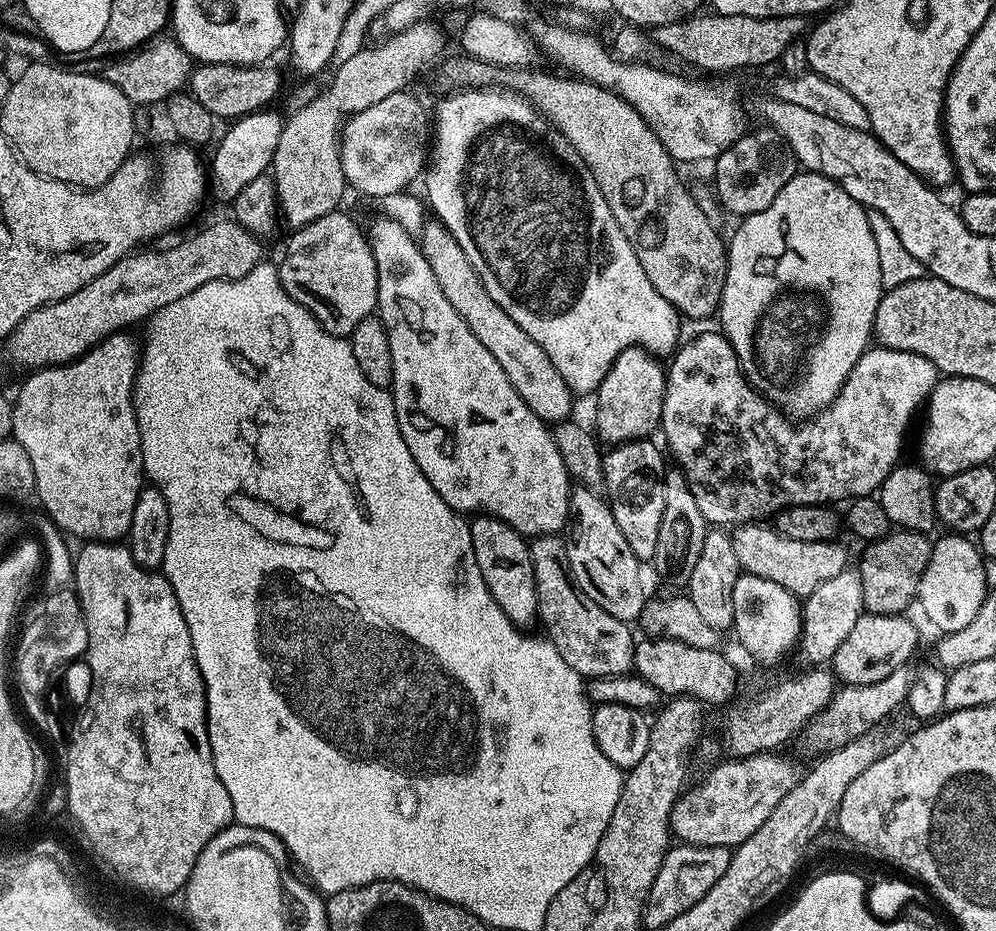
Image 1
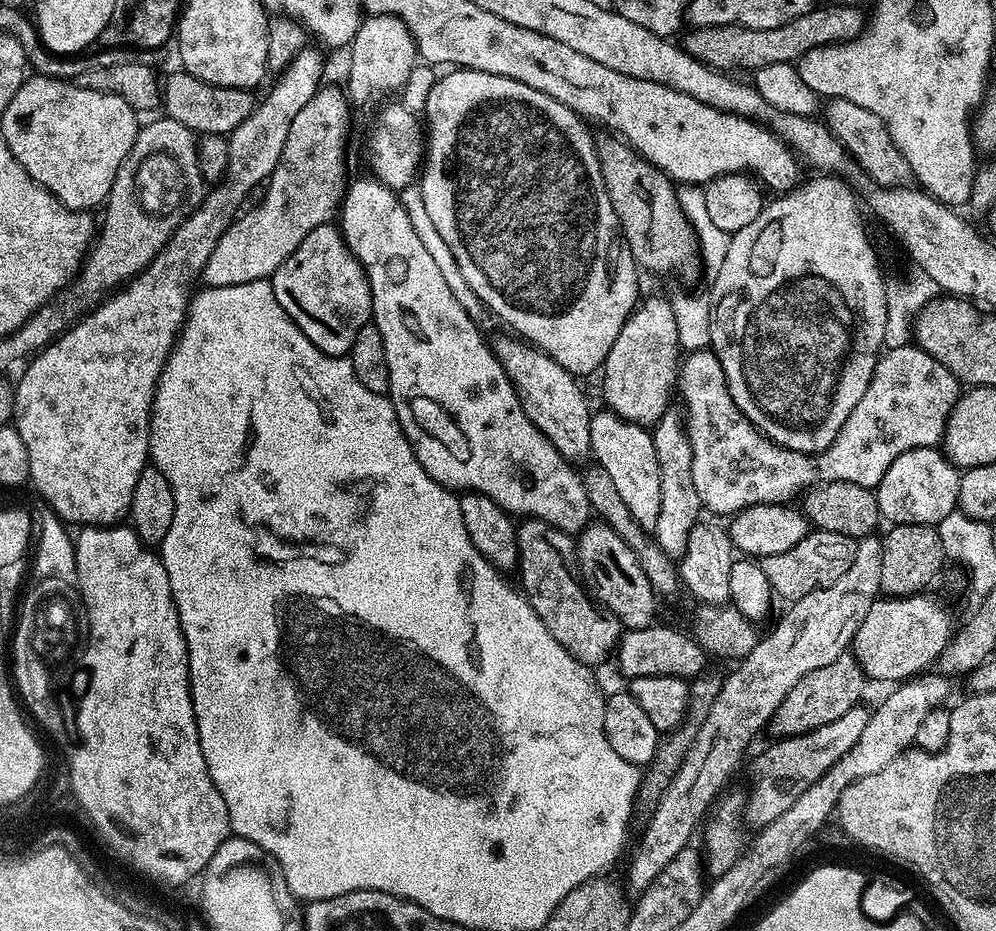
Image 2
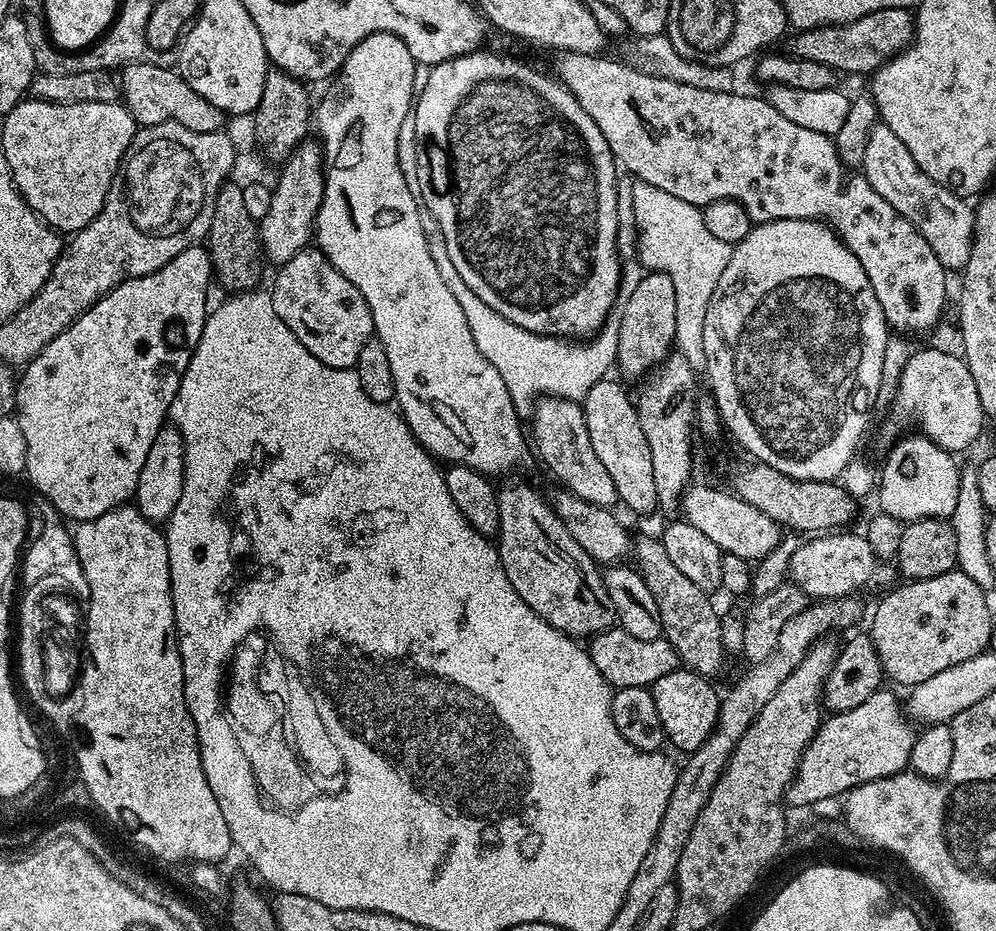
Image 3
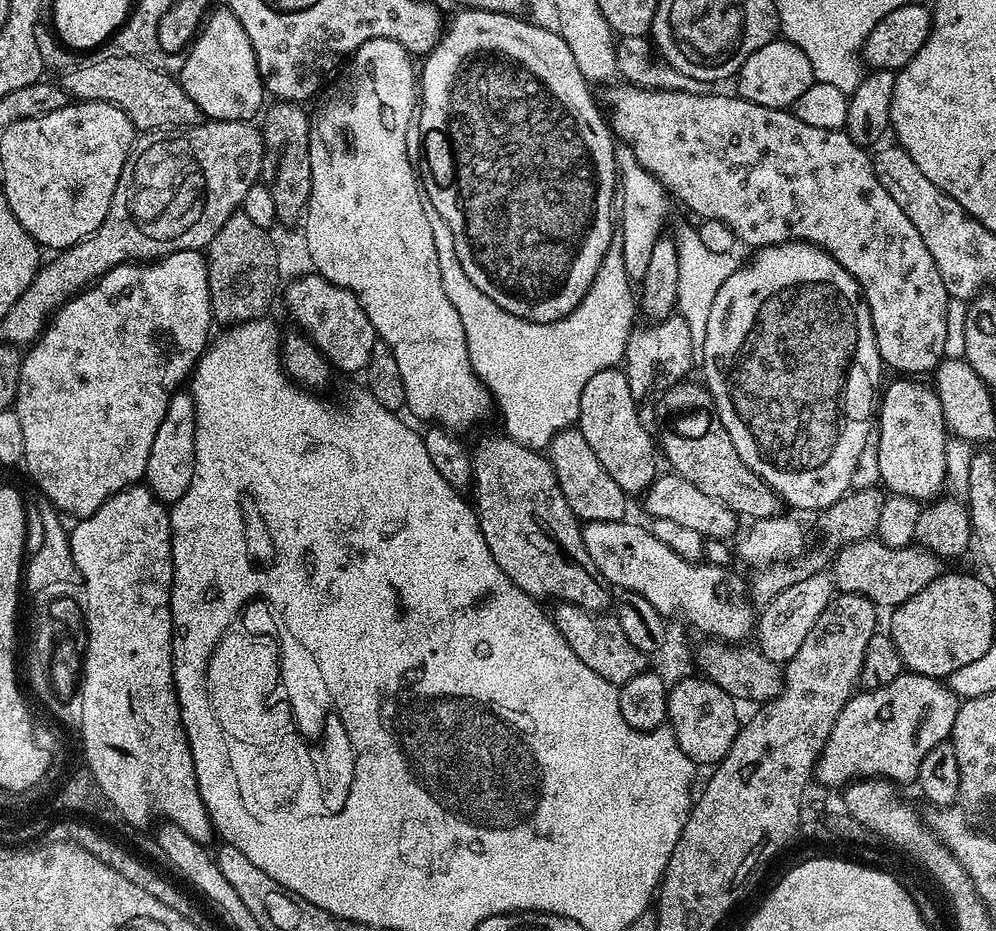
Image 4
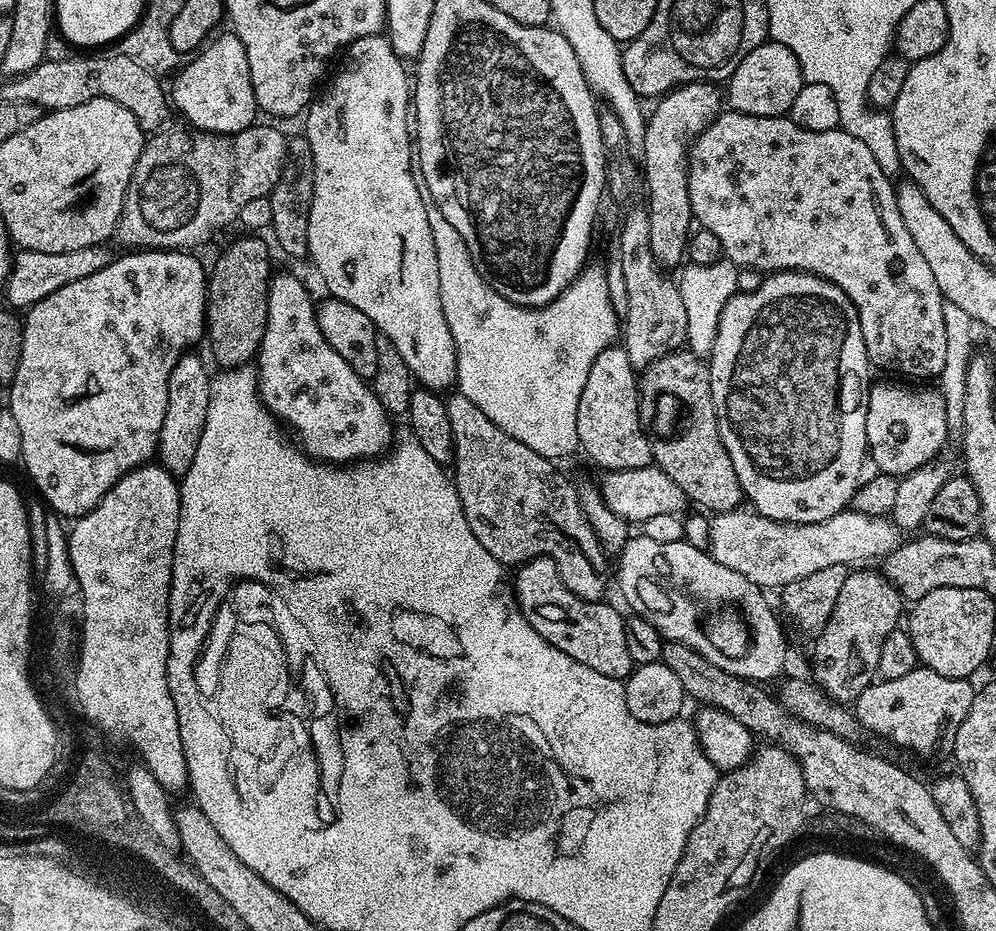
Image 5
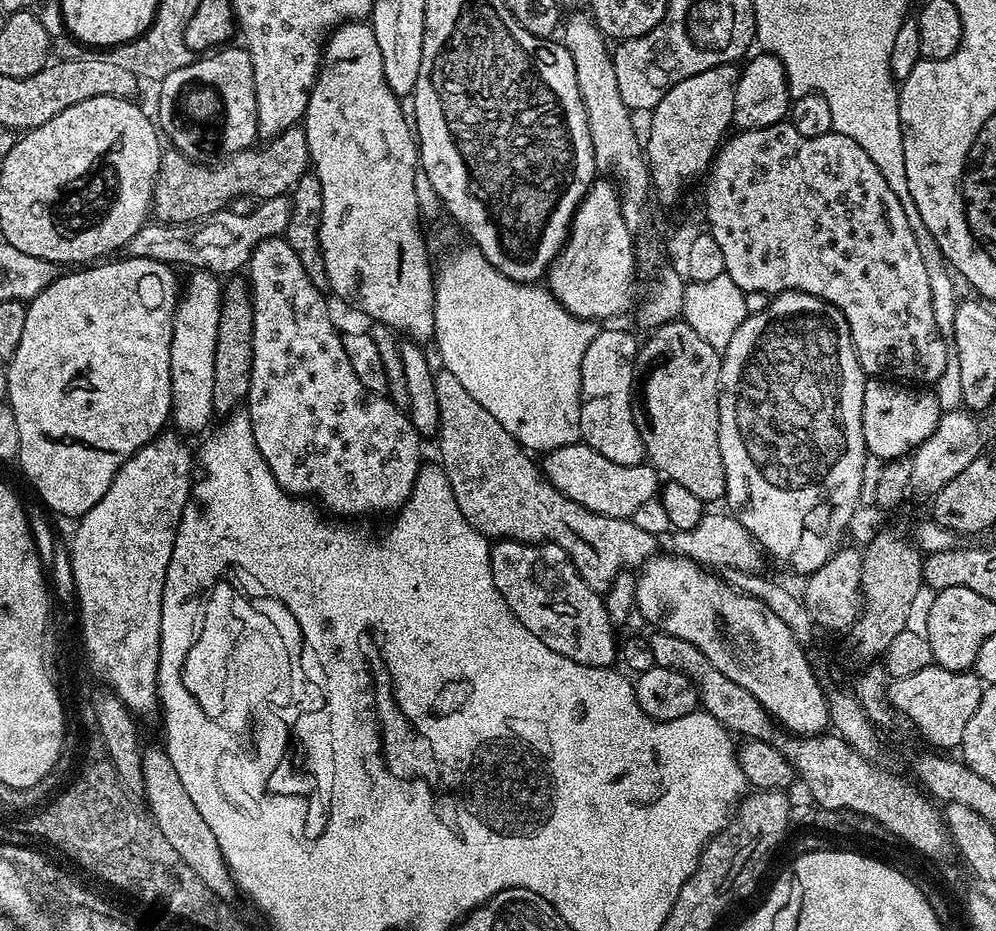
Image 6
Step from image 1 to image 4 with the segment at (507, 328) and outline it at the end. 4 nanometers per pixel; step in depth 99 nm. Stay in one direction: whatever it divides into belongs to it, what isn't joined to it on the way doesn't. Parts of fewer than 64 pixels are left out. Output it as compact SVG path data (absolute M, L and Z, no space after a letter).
M569 426L560 431L550 442L548 447L548 457L558 478L558 484L562 487L563 497L566 498L567 505L570 506L571 512L582 522L590 521L618 521L627 517L628 496L614 478L606 473L606 468L598 462L597 454L593 447L590 446L586 438L583 438L577 427Z

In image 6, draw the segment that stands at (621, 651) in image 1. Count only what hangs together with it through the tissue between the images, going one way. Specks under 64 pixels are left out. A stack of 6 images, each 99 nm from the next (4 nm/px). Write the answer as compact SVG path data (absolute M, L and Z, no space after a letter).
M451 370L437 371L434 394L438 394L440 415L439 463L450 482L458 510L462 510L466 522L470 522L470 526L477 528L481 534L493 541L521 540L524 544L562 546L586 586L601 594L608 590L620 571L639 569L657 555L657 537L646 534L646 530L638 530L631 518L623 520L586 510L586 506L574 502L569 496L562 494L562 490L555 488L547 476L542 474L541 465L531 460L533 457L521 446L519 439L504 429L499 416L493 414L492 409L474 395L473 389L457 373Z

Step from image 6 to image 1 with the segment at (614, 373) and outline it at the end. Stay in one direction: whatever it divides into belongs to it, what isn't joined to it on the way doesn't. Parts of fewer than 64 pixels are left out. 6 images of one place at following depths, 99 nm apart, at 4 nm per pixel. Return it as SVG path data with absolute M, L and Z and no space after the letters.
M651 439L630 440L604 452L604 483L606 499L612 506L614 522L622 530L622 538L641 562L652 562L658 550L658 529L662 527L662 509L666 507L664 489L665 453L652 445Z

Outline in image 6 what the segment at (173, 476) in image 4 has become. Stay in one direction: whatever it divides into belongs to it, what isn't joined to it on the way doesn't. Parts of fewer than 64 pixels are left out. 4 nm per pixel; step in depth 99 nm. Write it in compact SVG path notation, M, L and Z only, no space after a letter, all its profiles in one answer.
M196 270L182 284L180 303L176 305L174 334L170 342L170 382L172 383L172 414L171 423L175 431L200 432L211 420L214 420L214 348L218 342L218 320L222 306L222 280L219 275L203 270Z

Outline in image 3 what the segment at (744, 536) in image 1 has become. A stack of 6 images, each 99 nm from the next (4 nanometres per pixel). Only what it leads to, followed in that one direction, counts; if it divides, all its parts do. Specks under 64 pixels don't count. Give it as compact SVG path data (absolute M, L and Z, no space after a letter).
M844 530L839 534L816 534L805 539L798 550L790 558L788 574L791 583L799 586L810 598L821 600L838 600L851 597L859 588L864 588L873 580L876 584L884 584L888 580L888 572L878 557L867 535L860 536L853 530Z

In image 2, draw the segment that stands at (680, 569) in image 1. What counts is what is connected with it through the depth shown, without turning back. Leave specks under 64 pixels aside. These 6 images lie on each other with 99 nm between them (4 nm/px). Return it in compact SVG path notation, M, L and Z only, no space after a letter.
M669 410L651 429L654 450L658 454L658 474L662 478L662 510L658 510L658 522L654 535L658 546L667 556L679 558L690 542L690 532L702 512L698 490L694 490L694 450L688 437L688 425L683 411Z

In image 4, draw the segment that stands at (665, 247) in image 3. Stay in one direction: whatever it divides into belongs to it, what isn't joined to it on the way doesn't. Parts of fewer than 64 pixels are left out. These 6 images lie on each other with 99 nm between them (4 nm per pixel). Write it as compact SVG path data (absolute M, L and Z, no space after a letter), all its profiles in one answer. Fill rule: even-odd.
M616 144L615 164L620 197L618 231L622 234L622 258L626 258L626 274L640 278L646 270L646 262L650 262L650 250L654 250L654 242L665 231L664 220L668 212L669 197L661 184L642 167L634 157L634 152L625 144ZM695 227L684 228L680 233L675 233L674 239L678 246L678 302L676 312L684 319L686 326L690 326L690 339L694 346L694 354L697 358L703 357L704 343L706 342L706 321L710 319L710 305L722 282L730 278L738 267L738 261L732 252L726 254L714 254L702 243L699 231Z

